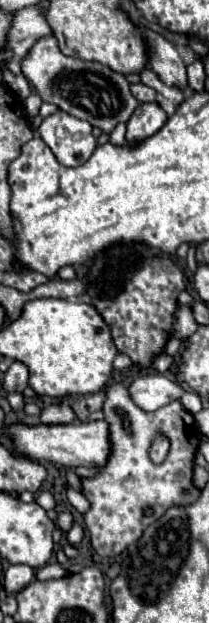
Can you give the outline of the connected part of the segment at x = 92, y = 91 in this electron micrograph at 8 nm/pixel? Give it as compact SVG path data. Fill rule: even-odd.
M54 36L40 38L24 56L20 68L44 102L56 104L60 110L68 112L78 120L86 120L92 126L98 126L106 134L112 132L118 122L128 122L138 106L138 100L132 96L130 84L122 74L98 62L64 56L58 50L58 42L54 40Z

